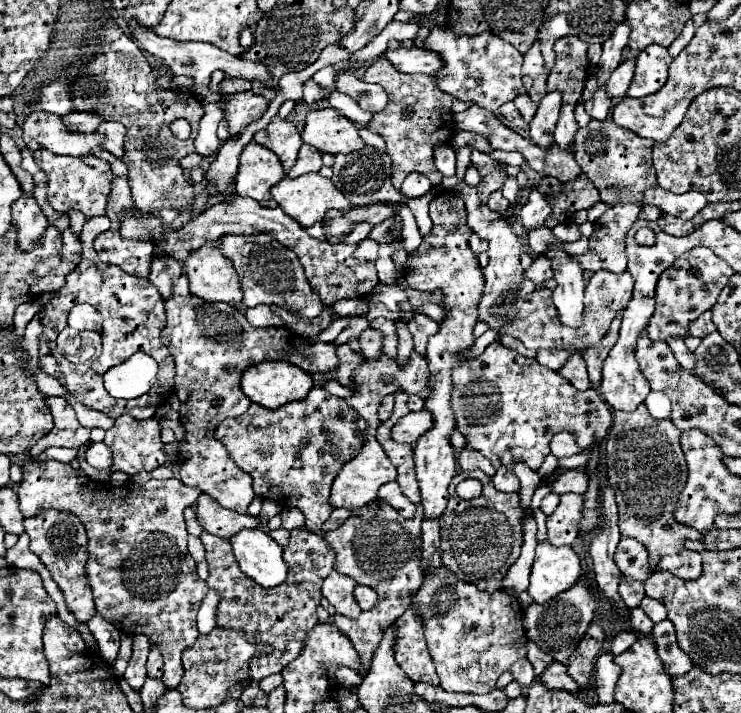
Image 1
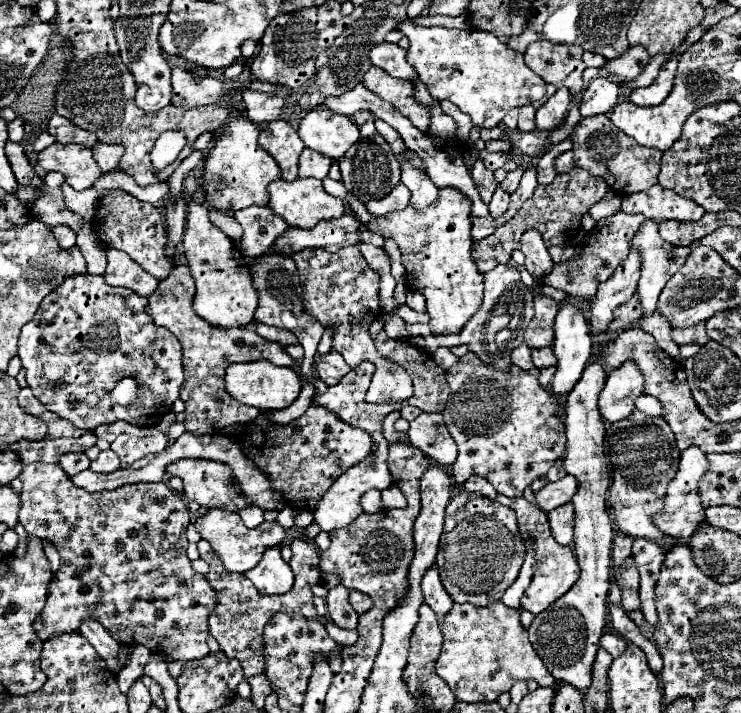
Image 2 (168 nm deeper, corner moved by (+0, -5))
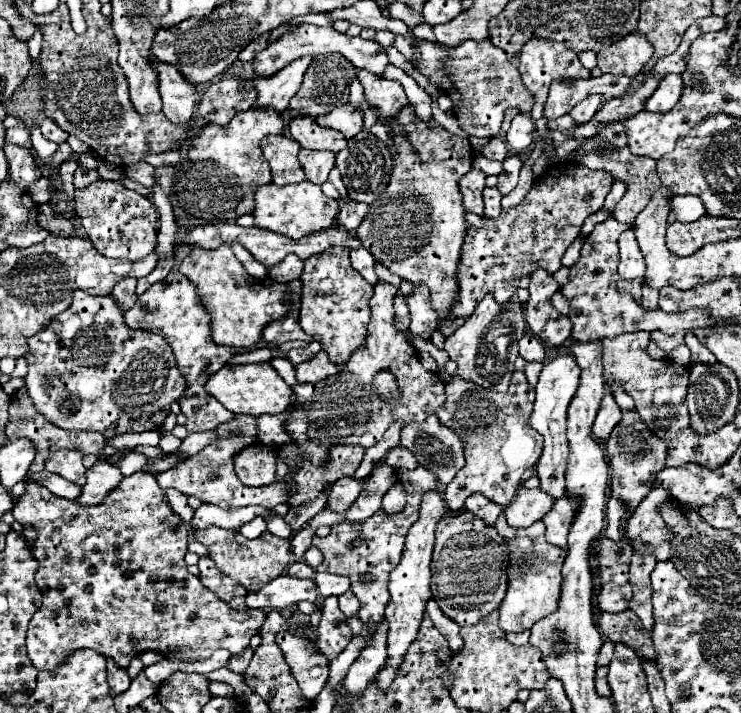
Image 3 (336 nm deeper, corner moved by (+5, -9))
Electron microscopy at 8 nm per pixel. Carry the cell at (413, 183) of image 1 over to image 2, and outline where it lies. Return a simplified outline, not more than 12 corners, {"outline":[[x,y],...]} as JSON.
{"outline":[[398,184],[388,196],[368,202],[366,210],[384,216],[404,210],[410,190]]}

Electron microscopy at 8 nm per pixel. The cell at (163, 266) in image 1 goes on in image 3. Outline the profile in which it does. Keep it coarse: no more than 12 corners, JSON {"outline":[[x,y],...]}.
{"outline":[[99,178],[75,190],[93,246],[135,262],[157,246],[153,202]]}

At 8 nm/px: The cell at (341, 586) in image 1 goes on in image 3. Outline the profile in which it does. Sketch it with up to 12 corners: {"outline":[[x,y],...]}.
{"outline":[[335,596],[321,606],[317,628],[303,627],[303,636],[317,644],[329,660],[351,640]]}

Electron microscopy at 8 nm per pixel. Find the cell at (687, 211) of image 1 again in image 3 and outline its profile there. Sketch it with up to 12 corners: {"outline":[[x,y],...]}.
{"outline":[[671,196],[669,206],[679,222],[705,214],[701,198]]}

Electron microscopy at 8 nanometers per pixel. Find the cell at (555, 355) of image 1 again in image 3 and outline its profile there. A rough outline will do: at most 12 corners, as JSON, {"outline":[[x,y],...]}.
{"outline":[[533,334],[519,340],[519,354],[527,362],[543,362],[545,346]]}

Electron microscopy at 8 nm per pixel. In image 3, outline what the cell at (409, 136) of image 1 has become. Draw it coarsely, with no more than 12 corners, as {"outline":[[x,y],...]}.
{"outline":[[359,70],[367,100],[387,116],[409,102],[397,80]]}

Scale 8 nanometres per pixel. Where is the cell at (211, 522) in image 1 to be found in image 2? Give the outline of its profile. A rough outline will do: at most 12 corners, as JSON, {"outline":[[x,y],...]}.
{"outline":[[210,510],[196,518],[228,572],[244,574],[264,550],[280,546],[278,522],[244,526],[238,512]]}

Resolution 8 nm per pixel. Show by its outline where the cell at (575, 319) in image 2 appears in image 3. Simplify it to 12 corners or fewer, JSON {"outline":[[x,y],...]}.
{"outline":[[563,354],[545,364],[529,422],[545,438],[539,488],[561,498],[569,456],[567,406],[579,366]]}

